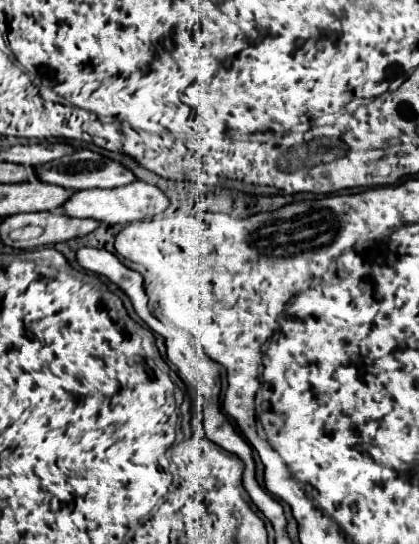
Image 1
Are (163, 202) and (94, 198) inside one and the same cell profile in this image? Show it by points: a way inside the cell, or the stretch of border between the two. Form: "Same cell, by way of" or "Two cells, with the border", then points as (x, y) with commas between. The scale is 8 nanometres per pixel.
Same cell, by way of (151, 207), (141, 215)

